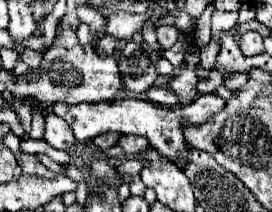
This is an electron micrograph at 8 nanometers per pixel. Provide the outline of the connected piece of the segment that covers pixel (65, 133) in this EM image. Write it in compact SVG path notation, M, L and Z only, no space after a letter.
M53 112L45 116L45 140L57 150L69 150L75 144L71 126L67 126L67 122Z

